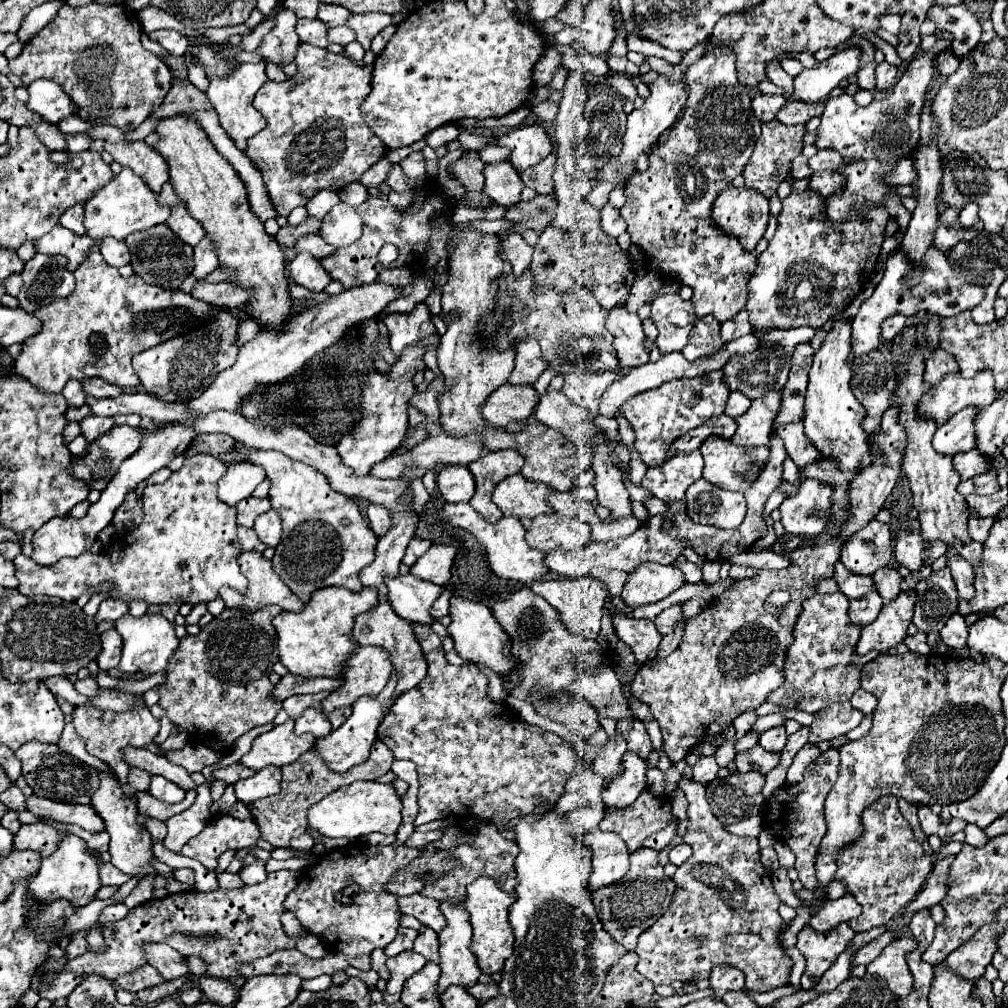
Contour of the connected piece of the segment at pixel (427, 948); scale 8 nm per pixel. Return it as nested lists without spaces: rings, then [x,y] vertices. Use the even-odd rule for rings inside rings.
[[[423,926],[421,930],[419,930],[419,936],[415,938],[415,952],[419,952],[419,954],[423,954],[427,960],[433,960],[433,962],[437,962],[437,948],[439,948],[439,944],[437,944],[437,932],[433,932],[429,926]]]

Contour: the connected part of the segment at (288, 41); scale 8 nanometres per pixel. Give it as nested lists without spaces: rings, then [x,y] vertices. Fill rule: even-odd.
[[[279,10],[275,18],[277,18],[277,26],[263,38],[259,48],[254,52],[242,51],[236,54],[233,58],[237,62],[257,63],[263,60],[263,62],[277,62],[277,66],[281,66],[295,60],[295,52],[299,46],[299,36],[295,32],[297,16],[295,12]]]

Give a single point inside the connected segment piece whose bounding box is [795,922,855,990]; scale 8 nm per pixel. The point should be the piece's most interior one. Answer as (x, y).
(820, 950)

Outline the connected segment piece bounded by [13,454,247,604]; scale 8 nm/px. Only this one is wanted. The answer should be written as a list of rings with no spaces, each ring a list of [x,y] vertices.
[[[187,456],[183,466],[171,474],[169,480],[161,484],[149,484],[143,490],[143,522],[131,530],[121,542],[117,542],[113,548],[101,554],[91,554],[85,552],[77,558],[61,558],[57,564],[49,568],[41,568],[35,564],[31,558],[19,554],[15,562],[15,576],[19,578],[19,592],[23,596],[59,596],[63,600],[75,602],[85,590],[99,592],[99,586],[103,582],[113,582],[117,588],[113,590],[111,596],[121,596],[125,602],[131,602],[133,598],[147,600],[149,604],[169,604],[175,598],[183,598],[189,604],[197,602],[211,602],[217,598],[217,592],[221,586],[231,586],[239,592],[247,588],[245,576],[237,568],[237,556],[241,554],[241,548],[237,544],[237,508],[221,502],[217,498],[217,480],[225,476],[227,466],[223,460],[217,460],[215,456]]]

